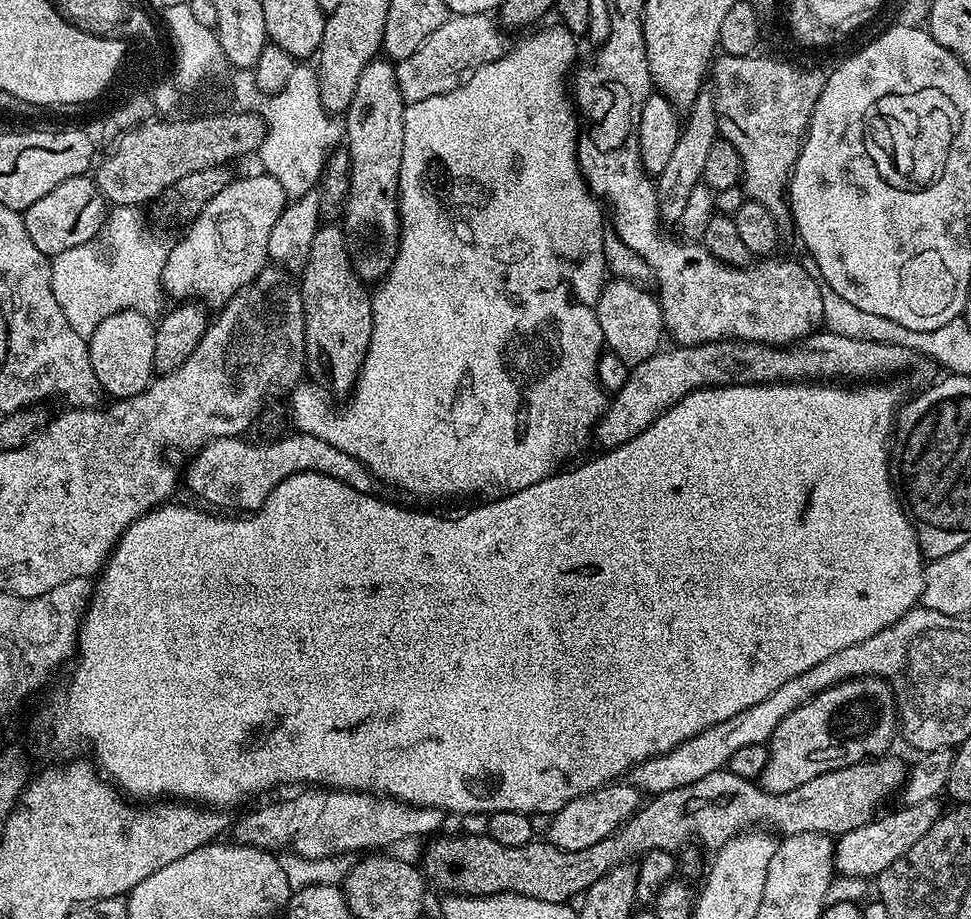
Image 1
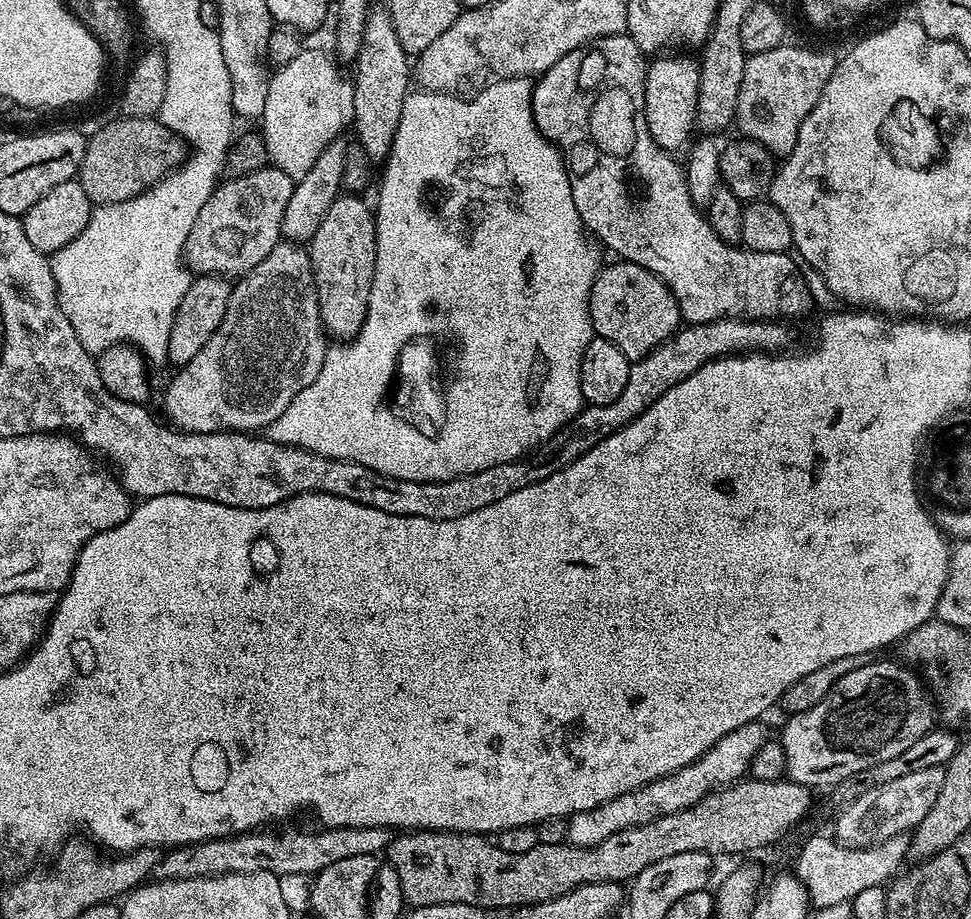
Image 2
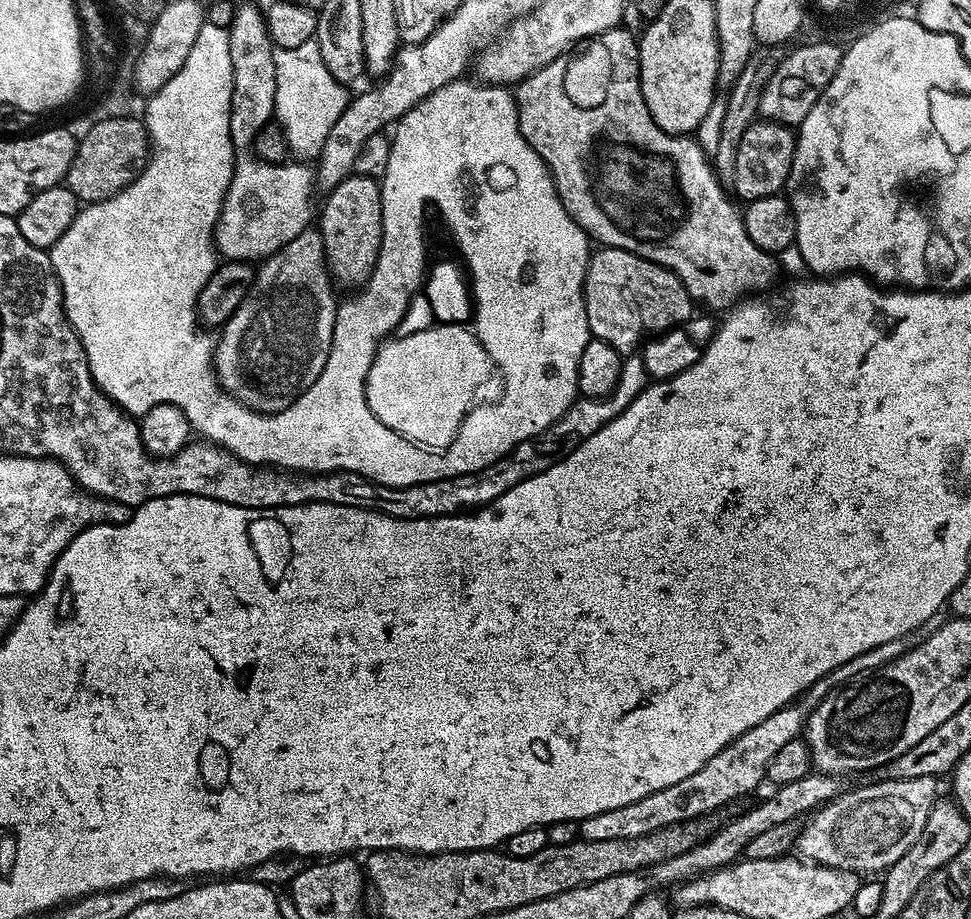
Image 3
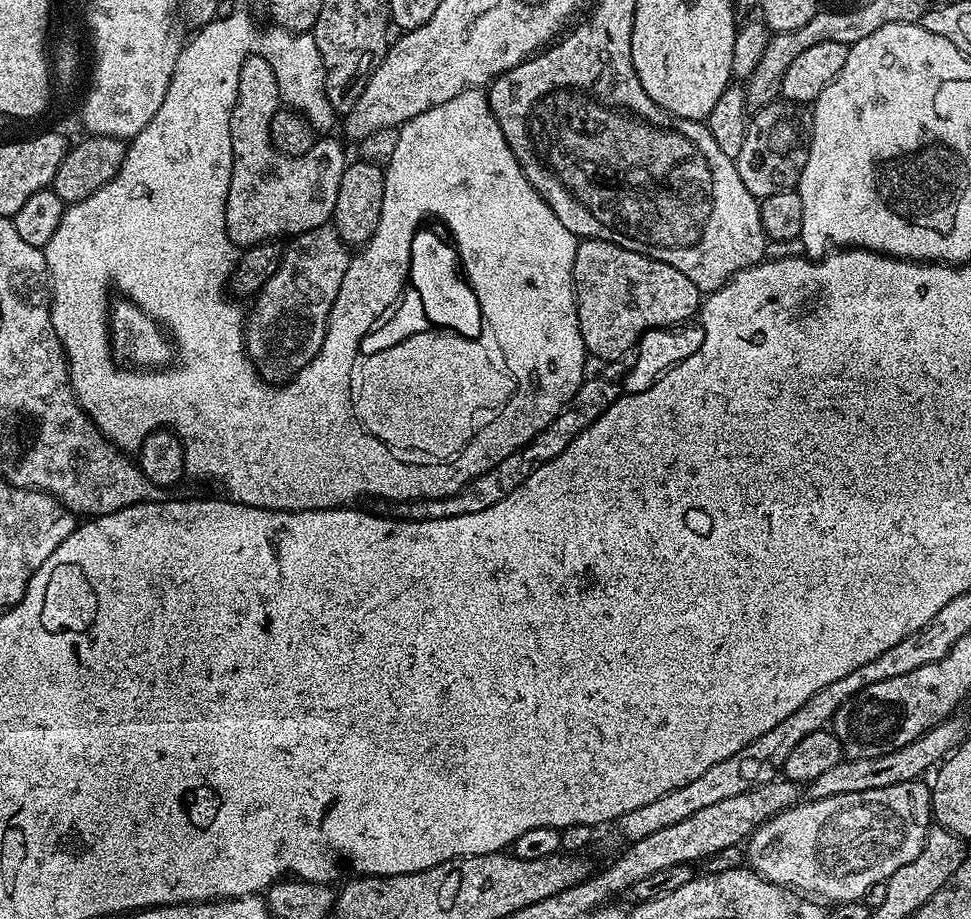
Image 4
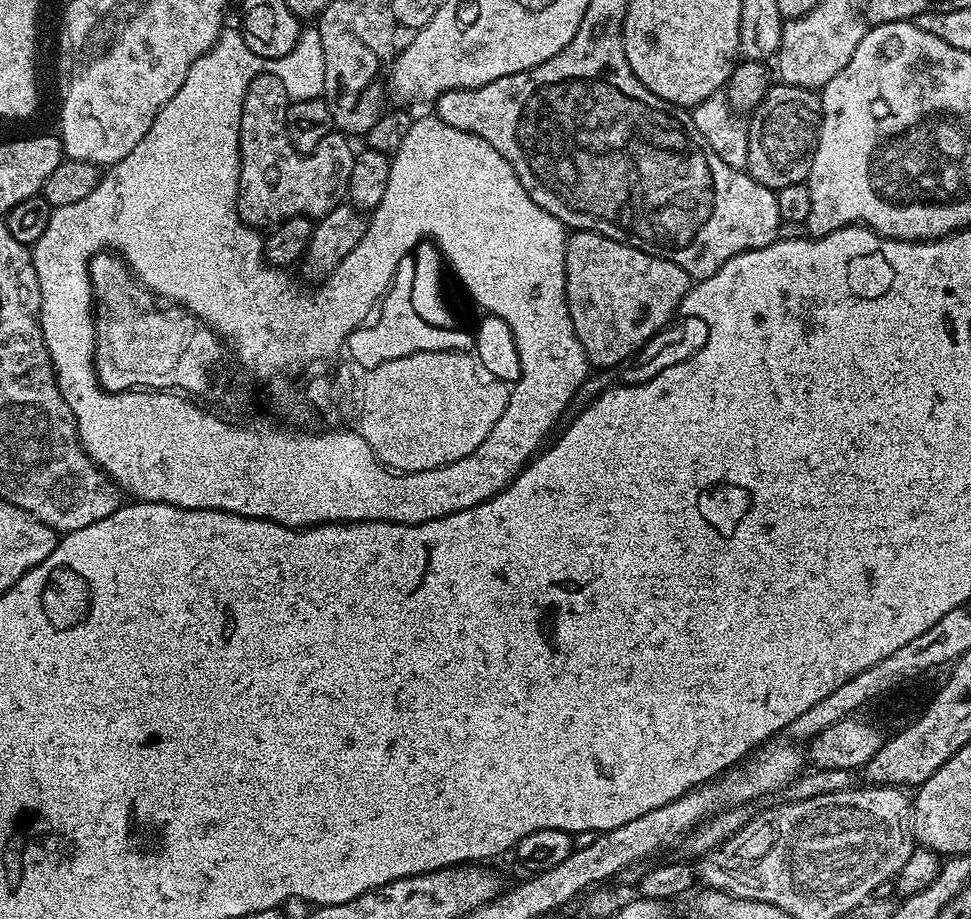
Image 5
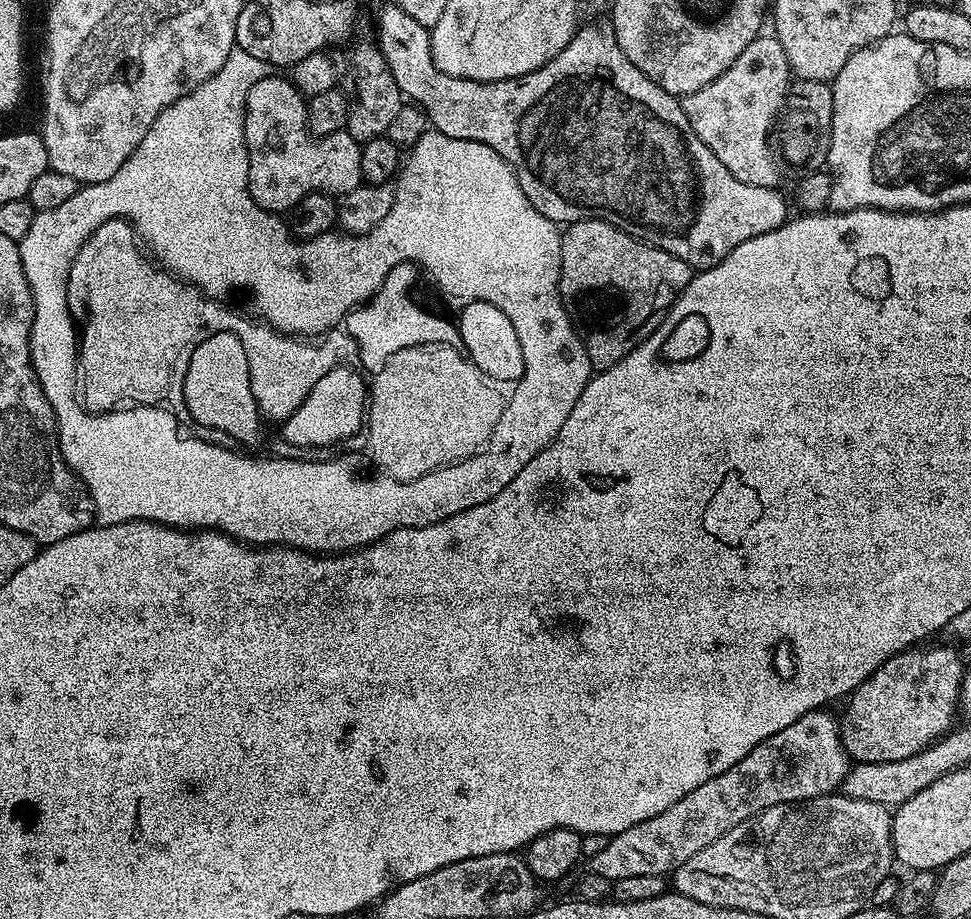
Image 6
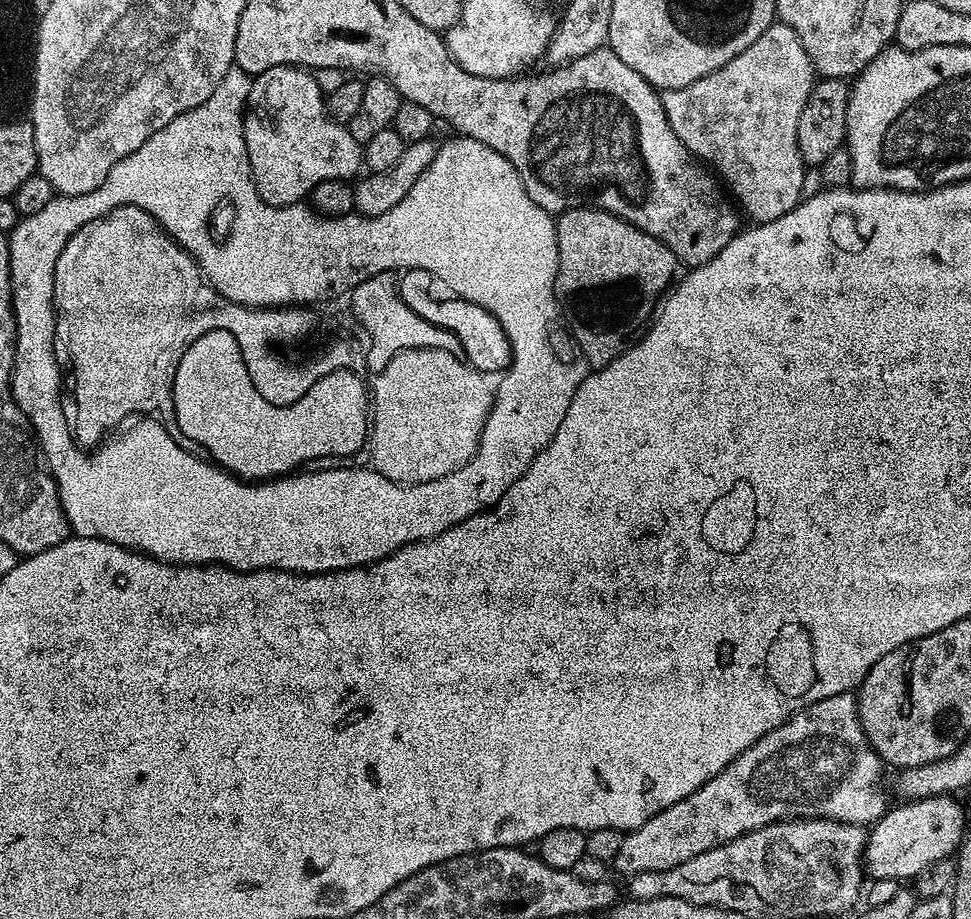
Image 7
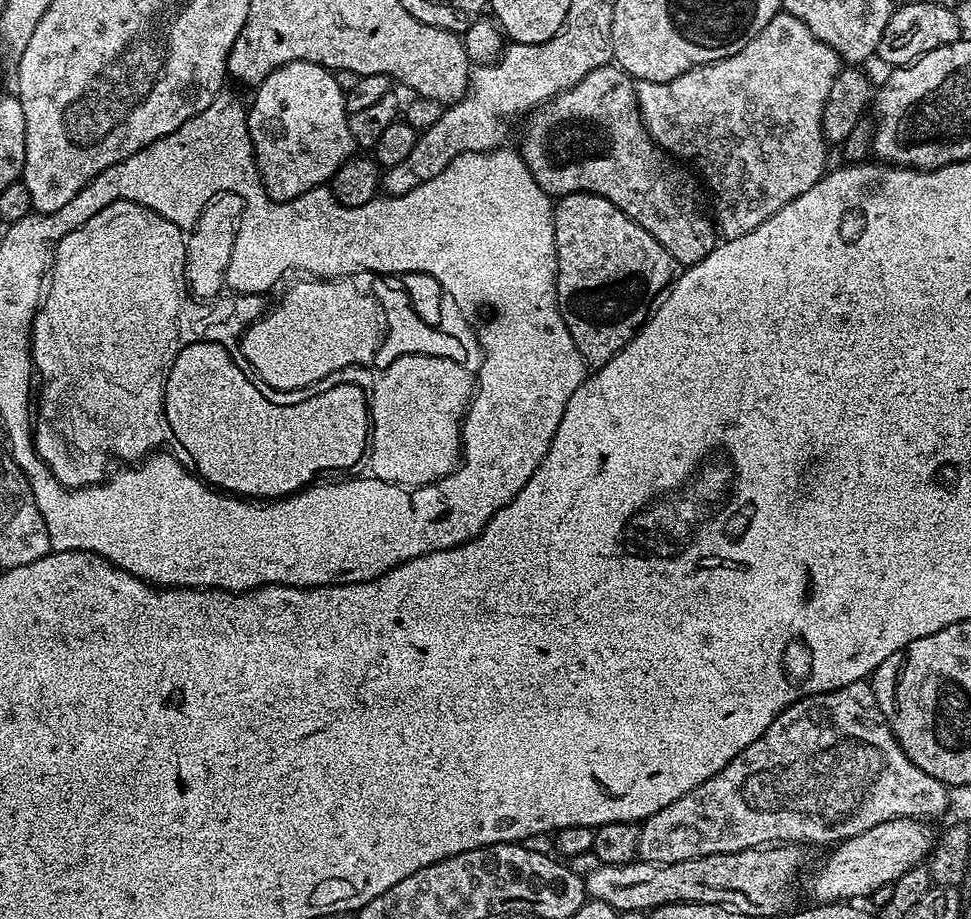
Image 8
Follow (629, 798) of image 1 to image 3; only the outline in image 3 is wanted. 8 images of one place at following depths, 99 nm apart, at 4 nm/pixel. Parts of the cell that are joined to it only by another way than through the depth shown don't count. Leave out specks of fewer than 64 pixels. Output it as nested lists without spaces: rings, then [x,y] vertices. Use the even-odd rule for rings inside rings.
[[[909,634],[902,638],[894,638],[894,642],[882,642],[882,646],[874,646],[874,650],[866,650],[866,654],[858,654],[850,662],[838,666],[838,670],[830,670],[814,686],[810,686],[804,693],[802,702],[788,704],[782,710],[770,714],[766,722],[758,722],[746,730],[726,750],[714,754],[702,770],[690,774],[690,778],[682,778],[678,786],[666,786],[666,790],[657,790],[655,794],[646,794],[646,798],[638,798],[638,802],[630,802],[630,806],[621,806],[619,810],[606,810],[606,814],[594,814],[590,818],[579,821],[580,835],[590,842],[610,842],[618,838],[642,838],[646,834],[654,834],[654,830],[662,830],[666,826],[681,824],[687,820],[699,820],[707,817],[707,812],[715,808],[724,808],[731,800],[740,800],[748,796],[761,783],[765,783],[770,762],[773,761],[778,750],[786,746],[786,742],[797,739],[808,723],[808,714],[838,688],[843,688],[863,677],[865,674],[876,672],[884,668],[898,657],[905,656],[918,644],[917,637]]]

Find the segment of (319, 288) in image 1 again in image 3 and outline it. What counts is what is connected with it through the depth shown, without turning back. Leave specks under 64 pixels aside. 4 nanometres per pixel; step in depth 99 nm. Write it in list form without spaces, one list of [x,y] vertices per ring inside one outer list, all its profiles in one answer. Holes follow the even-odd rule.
[[[348,176],[338,186],[323,197],[324,209],[318,212],[318,231],[324,243],[324,253],[328,271],[337,285],[345,284],[348,290],[356,290],[363,286],[370,278],[376,265],[376,259],[382,246],[382,194],[380,193],[380,180],[369,176]]]

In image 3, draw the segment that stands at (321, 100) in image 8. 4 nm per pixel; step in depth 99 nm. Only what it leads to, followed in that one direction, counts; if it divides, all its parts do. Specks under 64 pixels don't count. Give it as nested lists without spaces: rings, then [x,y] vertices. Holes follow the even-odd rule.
[[[240,4],[229,26],[230,66],[232,67],[232,101],[230,102],[230,138],[255,141],[262,126],[274,120],[274,90],[276,89],[276,56],[268,36],[263,11],[252,4]],[[259,158],[251,159],[237,159],[230,186],[224,191],[214,243],[225,261],[263,262],[286,246],[286,242],[294,242],[298,234],[309,231],[308,223],[314,220],[312,192],[317,191],[316,173],[307,163],[271,164]]]

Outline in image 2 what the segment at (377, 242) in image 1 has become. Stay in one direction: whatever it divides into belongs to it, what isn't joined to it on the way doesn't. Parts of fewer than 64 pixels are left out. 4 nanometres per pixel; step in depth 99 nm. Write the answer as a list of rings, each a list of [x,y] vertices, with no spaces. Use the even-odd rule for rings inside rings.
[[[373,6],[368,9],[366,26],[362,34],[362,46],[358,50],[354,61],[356,76],[354,75],[354,129],[356,128],[355,143],[364,147],[369,160],[373,162],[387,161],[388,151],[392,148],[394,134],[398,130],[398,122],[402,118],[402,102],[410,91],[410,53],[398,42],[398,34],[394,34],[394,18],[388,13],[387,7]]]

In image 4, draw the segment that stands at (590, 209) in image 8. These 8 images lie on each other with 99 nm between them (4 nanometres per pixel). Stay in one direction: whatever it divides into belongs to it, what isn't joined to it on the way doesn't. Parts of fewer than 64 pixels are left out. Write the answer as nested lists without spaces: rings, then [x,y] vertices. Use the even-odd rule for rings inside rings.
[[[581,239],[574,254],[572,285],[576,291],[578,326],[582,330],[584,351],[600,360],[620,360],[636,348],[644,332],[655,328],[670,328],[691,321],[699,313],[702,293],[682,270],[674,270],[666,262],[658,262],[646,254],[626,250],[614,242]]]

